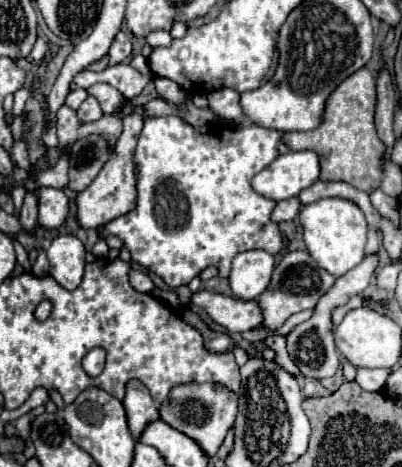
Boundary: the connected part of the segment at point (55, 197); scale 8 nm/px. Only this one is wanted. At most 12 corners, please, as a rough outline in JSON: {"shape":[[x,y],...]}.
{"shape":[[41,187],[39,225],[65,223],[69,199],[61,189]]}

